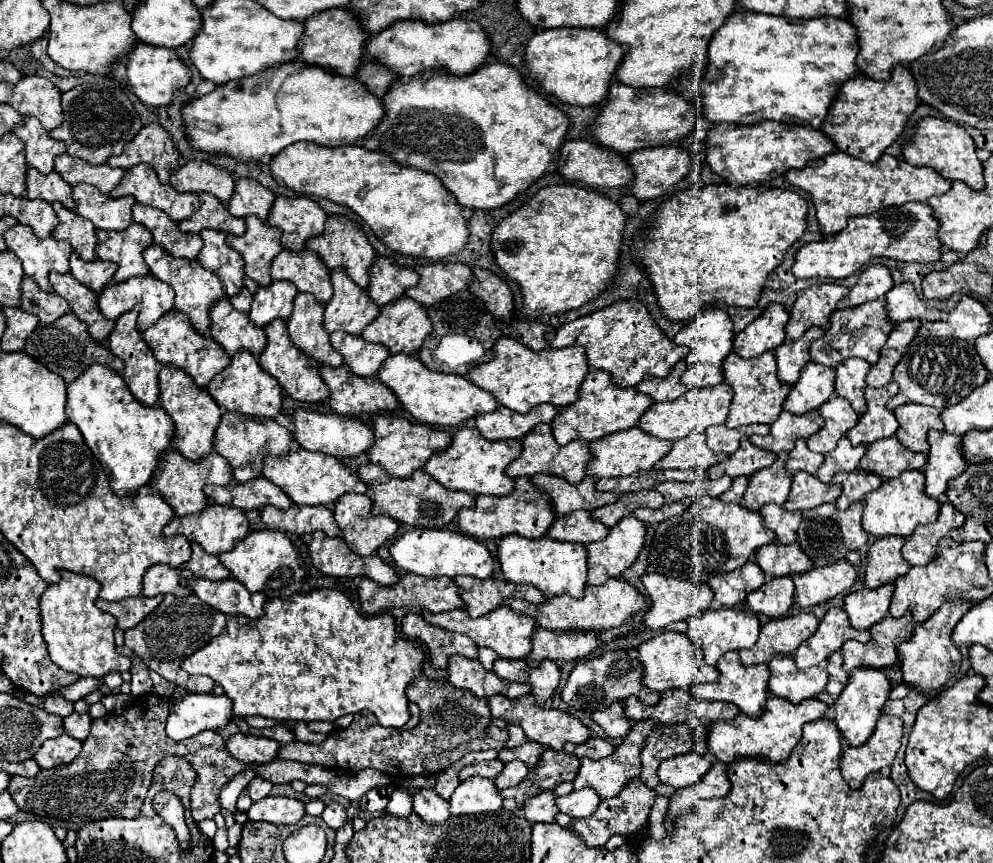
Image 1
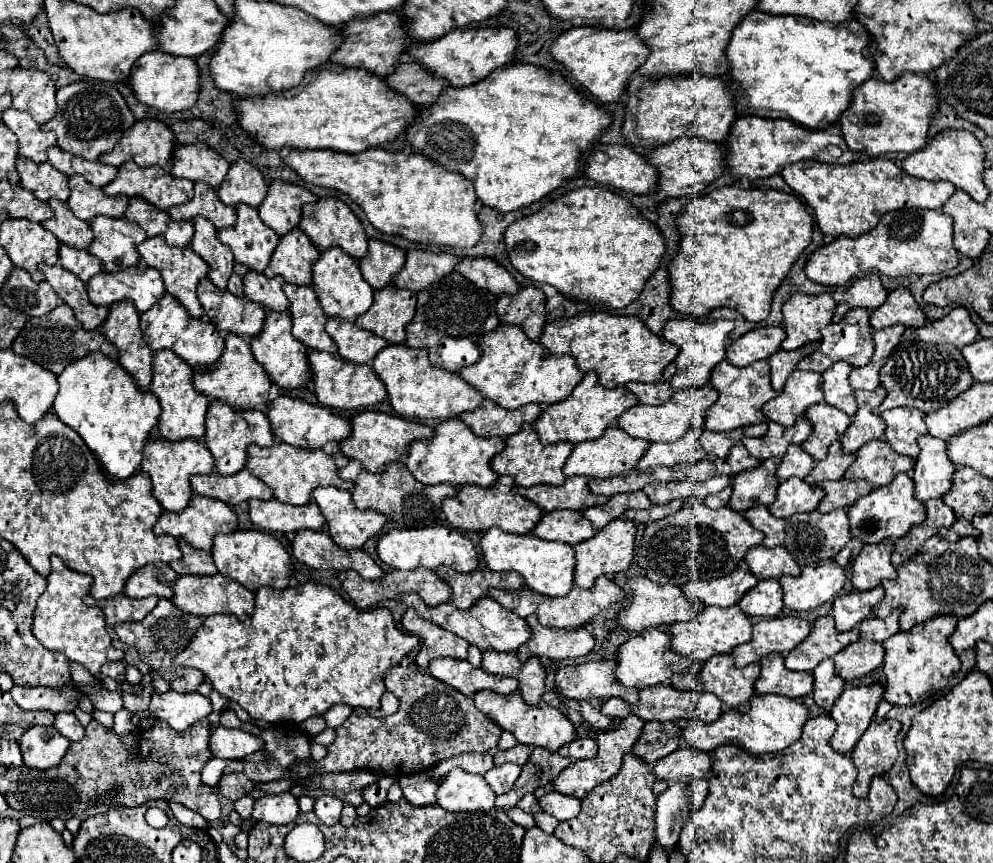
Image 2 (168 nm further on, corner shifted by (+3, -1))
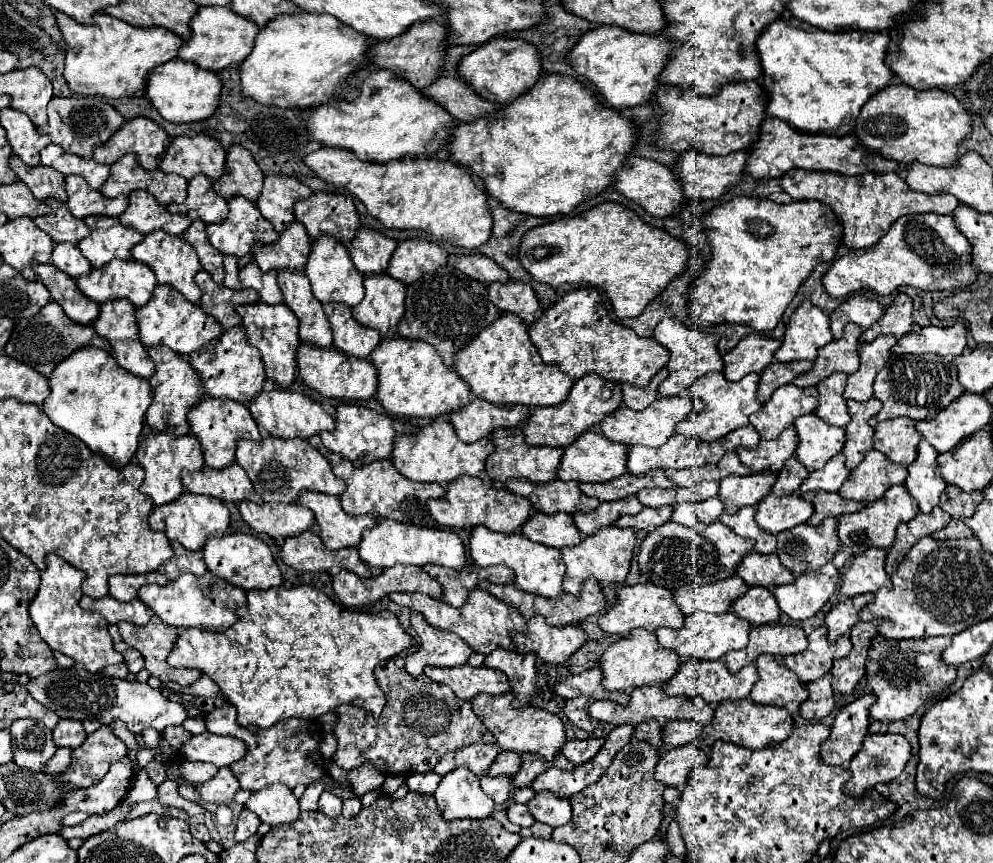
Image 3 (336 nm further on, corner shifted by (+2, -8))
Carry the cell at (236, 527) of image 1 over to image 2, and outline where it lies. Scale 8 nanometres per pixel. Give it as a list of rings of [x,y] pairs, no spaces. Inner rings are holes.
[[[193,495],[189,505],[179,513],[163,511],[163,515],[157,519],[157,525],[153,527],[157,535],[167,533],[175,539],[185,539],[189,545],[193,545],[195,549],[203,549],[203,551],[211,551],[213,537],[217,533],[231,533],[235,529],[237,529],[237,515],[231,511],[231,507],[225,505],[223,501],[217,501],[213,497],[201,497],[201,495]]]

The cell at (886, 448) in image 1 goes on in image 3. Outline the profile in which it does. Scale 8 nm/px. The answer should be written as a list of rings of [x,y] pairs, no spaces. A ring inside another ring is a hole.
[[[870,450],[864,460],[852,470],[850,478],[842,484],[838,494],[860,502],[874,502],[894,484],[904,484],[908,468],[888,460],[882,452]]]

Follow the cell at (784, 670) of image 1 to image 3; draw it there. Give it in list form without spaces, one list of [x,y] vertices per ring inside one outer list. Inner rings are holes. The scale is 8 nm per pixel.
[[[760,656],[756,660],[758,668],[758,682],[754,684],[750,698],[758,704],[772,704],[772,706],[788,706],[788,704],[802,704],[808,700],[806,686],[782,666],[774,656]]]

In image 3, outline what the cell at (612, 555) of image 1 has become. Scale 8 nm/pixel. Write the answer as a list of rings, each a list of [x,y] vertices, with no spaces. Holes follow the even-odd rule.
[[[606,526],[594,536],[584,538],[580,546],[562,548],[562,560],[566,564],[566,576],[564,576],[564,592],[578,596],[582,590],[582,584],[588,578],[596,578],[598,582],[624,582],[630,570],[632,562],[632,550],[636,546],[636,534],[632,528],[618,528],[618,526]]]

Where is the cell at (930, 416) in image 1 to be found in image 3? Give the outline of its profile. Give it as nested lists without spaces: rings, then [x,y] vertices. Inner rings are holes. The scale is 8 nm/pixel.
[[[900,416],[884,420],[876,426],[874,448],[886,454],[892,462],[910,466],[916,460],[916,446],[922,440],[922,434],[916,430],[912,418]]]

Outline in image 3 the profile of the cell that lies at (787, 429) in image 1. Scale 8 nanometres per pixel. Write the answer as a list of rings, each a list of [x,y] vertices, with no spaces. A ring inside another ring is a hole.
[[[786,428],[776,440],[760,440],[760,444],[754,450],[738,448],[740,460],[750,466],[754,472],[760,470],[774,470],[778,472],[782,464],[794,456],[798,448],[798,436],[794,428]]]

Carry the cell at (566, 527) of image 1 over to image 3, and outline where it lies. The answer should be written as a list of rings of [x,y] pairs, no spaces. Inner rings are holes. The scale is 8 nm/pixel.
[[[534,514],[530,522],[524,524],[522,534],[538,544],[546,544],[552,548],[566,548],[582,542],[580,530],[574,524],[570,514]]]

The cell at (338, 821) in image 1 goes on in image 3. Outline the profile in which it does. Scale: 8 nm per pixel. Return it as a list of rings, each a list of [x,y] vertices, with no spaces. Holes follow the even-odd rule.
[[[324,790],[322,796],[320,796],[320,810],[328,816],[328,818],[336,818],[340,816],[340,810],[342,810],[342,800],[332,794],[330,790]]]

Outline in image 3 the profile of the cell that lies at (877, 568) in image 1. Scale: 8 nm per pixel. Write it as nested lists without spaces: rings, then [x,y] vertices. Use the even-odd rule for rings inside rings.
[[[868,548],[862,554],[856,554],[850,568],[842,576],[840,594],[854,598],[866,592],[878,592],[880,588],[892,588],[892,580],[884,570],[886,550]]]

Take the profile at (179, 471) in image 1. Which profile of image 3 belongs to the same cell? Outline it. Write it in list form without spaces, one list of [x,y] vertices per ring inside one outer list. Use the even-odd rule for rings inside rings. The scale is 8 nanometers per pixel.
[[[160,432],[160,434],[150,434],[146,436],[138,450],[136,450],[136,460],[144,468],[146,478],[140,486],[140,490],[154,500],[156,506],[170,504],[178,500],[184,494],[182,486],[182,472],[198,472],[204,468],[204,454],[198,438],[194,434],[186,434],[180,438],[170,436],[170,432]]]

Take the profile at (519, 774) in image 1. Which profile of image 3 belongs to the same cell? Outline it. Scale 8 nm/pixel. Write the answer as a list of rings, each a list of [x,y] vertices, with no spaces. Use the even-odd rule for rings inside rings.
[[[488,776],[480,778],[480,786],[492,796],[492,800],[500,806],[510,798],[512,792],[512,776]]]

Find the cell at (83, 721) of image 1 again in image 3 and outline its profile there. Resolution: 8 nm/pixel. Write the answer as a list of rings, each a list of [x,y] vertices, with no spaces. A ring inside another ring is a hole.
[[[60,720],[52,734],[60,748],[78,748],[86,740],[86,732],[78,720]]]

